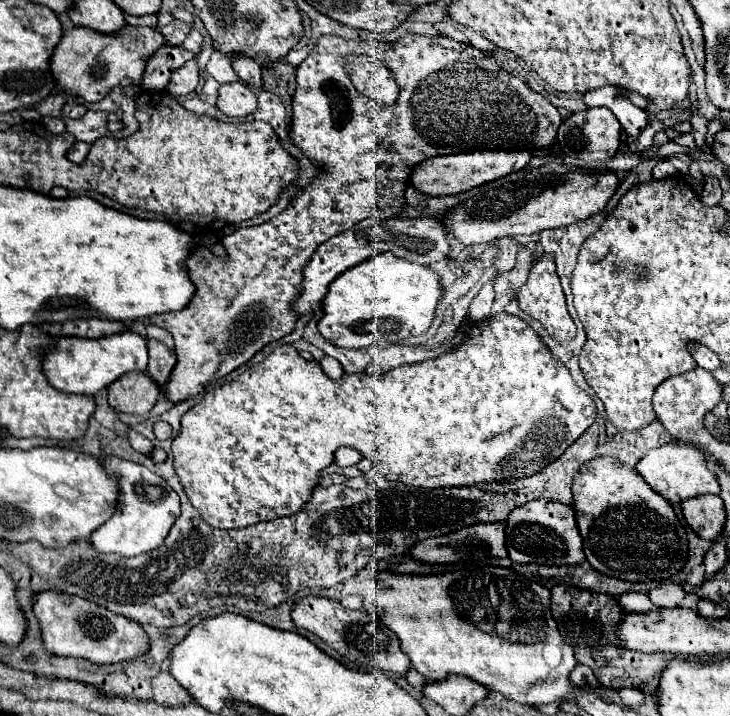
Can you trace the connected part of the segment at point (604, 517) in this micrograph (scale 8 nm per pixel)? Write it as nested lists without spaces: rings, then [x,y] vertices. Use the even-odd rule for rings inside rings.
[[[601,456],[579,468],[573,480],[573,508],[587,562],[597,572],[627,582],[657,582],[683,568],[687,536],[673,506],[619,460]]]

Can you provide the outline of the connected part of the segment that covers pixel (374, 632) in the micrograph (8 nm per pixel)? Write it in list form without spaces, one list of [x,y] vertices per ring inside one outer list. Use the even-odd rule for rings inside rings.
[[[305,596],[293,604],[291,618],[297,624],[297,628],[305,628],[313,632],[323,642],[327,642],[337,654],[349,658],[351,662],[367,664],[375,670],[381,670],[385,674],[395,674],[395,676],[403,676],[411,666],[409,658],[399,648],[397,636],[373,612],[345,610],[337,600]]]

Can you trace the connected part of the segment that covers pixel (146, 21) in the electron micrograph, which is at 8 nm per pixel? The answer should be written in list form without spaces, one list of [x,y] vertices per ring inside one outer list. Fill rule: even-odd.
[[[155,14],[139,16],[139,18],[125,16],[125,22],[127,22],[127,24],[131,24],[131,26],[151,26],[151,28],[155,28],[155,26],[157,26],[157,16],[155,16]]]

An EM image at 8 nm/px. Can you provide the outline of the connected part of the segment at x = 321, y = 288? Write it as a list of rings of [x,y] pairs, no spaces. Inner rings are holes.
[[[429,216],[429,218],[367,218],[355,224],[353,228],[329,238],[329,242],[321,244],[317,252],[313,254],[311,262],[305,266],[305,284],[303,284],[303,294],[299,296],[295,308],[297,314],[303,316],[307,312],[313,312],[321,308],[321,300],[327,292],[327,286],[345,270],[353,268],[355,264],[361,264],[363,260],[371,258],[373,254],[379,252],[393,252],[399,258],[405,258],[415,264],[429,266],[433,262],[441,262],[449,254],[449,240],[447,240],[447,230],[441,220],[441,216]]]

